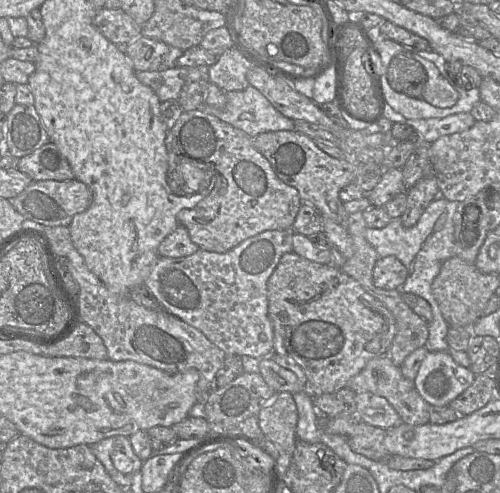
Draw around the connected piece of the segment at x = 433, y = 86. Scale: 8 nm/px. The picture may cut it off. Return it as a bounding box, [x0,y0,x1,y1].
[419,55,459,108]

